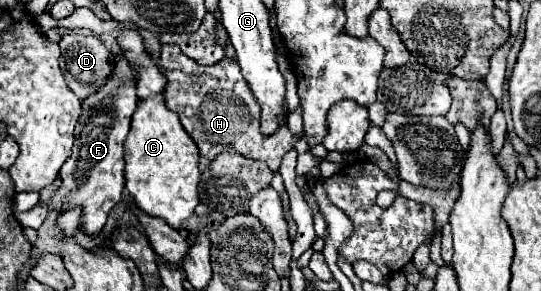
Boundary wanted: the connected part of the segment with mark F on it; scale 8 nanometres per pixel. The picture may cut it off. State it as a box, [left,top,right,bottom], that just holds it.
[17,57,137,237]

